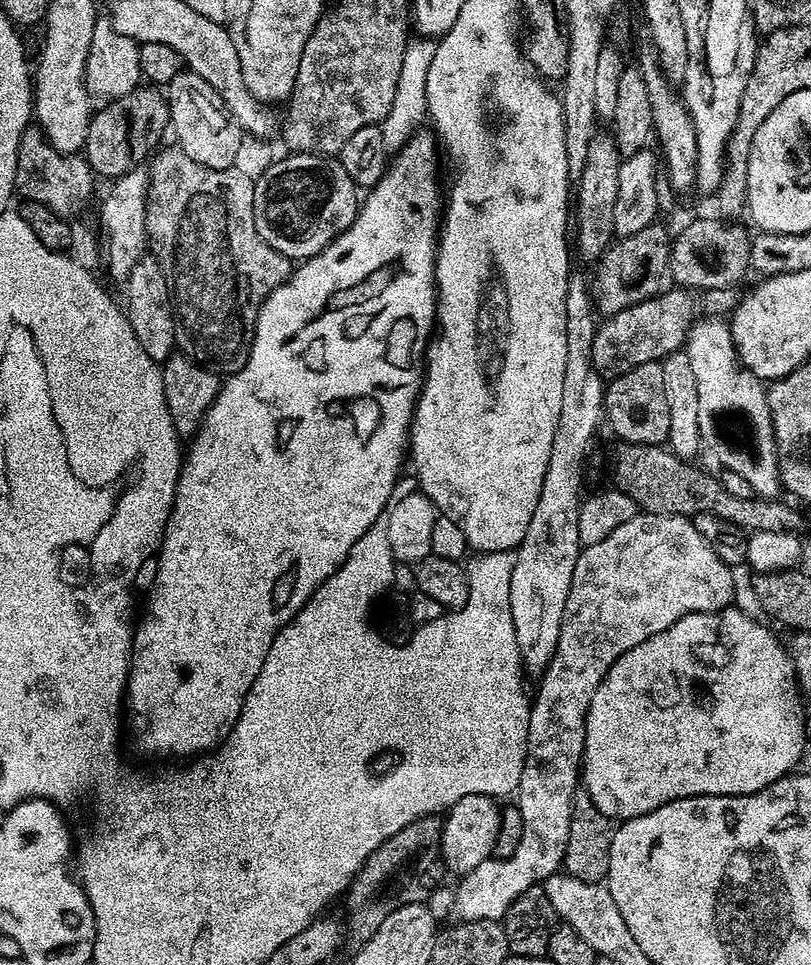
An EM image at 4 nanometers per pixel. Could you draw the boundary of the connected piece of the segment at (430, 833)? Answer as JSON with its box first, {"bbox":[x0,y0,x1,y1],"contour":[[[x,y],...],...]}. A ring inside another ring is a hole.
{"bbox":[346,814,446,946],"contour":[[[427,814],[421,816],[419,820],[410,822],[410,826],[406,826],[402,830],[398,830],[398,834],[394,834],[390,838],[386,838],[372,851],[366,858],[364,865],[360,867],[354,879],[347,885],[348,892],[348,924],[346,920],[346,936],[353,940],[353,945],[359,946],[365,944],[374,934],[374,930],[378,930],[378,926],[382,926],[384,921],[395,908],[399,908],[402,904],[419,904],[425,899],[424,892],[428,892],[443,876],[446,876],[444,866],[444,857],[440,855],[440,829],[442,820],[439,815]]]}

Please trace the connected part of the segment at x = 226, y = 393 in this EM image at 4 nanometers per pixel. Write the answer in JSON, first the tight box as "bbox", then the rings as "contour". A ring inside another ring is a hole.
{"bbox":[126,130,442,754],"contour":[[[420,130],[420,131],[417,131],[417,132],[416,132],[416,133],[415,133],[415,134],[413,134],[413,135],[411,135],[411,136],[410,136],[410,137],[409,137],[409,139],[408,139],[408,142],[407,142],[407,144],[405,144],[405,145],[404,145],[404,147],[403,147],[403,148],[401,148],[401,149],[400,149],[400,150],[399,150],[399,151],[397,151],[397,152],[396,152],[396,153],[395,153],[395,155],[393,155],[393,156],[392,156],[392,157],[391,157],[391,160],[390,160],[390,163],[389,163],[389,164],[388,164],[388,165],[387,165],[387,168],[386,168],[386,171],[385,171],[385,172],[384,172],[384,174],[383,174],[383,176],[382,176],[382,177],[381,177],[381,179],[380,179],[380,180],[379,180],[379,181],[378,181],[378,182],[377,182],[377,184],[376,184],[376,185],[374,185],[374,186],[372,186],[372,187],[371,187],[371,188],[369,188],[369,189],[367,189],[367,192],[366,192],[366,195],[365,195],[365,196],[368,196],[368,197],[366,197],[366,198],[365,198],[365,200],[364,200],[364,197],[363,197],[363,200],[362,200],[362,203],[361,203],[361,204],[360,204],[360,205],[359,205],[359,207],[357,207],[357,210],[356,210],[356,217],[355,217],[355,218],[354,218],[354,222],[353,222],[353,223],[352,223],[352,224],[351,224],[351,225],[350,225],[350,227],[349,227],[349,228],[347,228],[347,230],[345,230],[345,232],[344,232],[344,233],[343,233],[343,234],[341,234],[341,235],[340,235],[340,236],[339,236],[339,237],[338,237],[338,238],[334,238],[334,239],[333,239],[333,240],[331,240],[331,241],[330,241],[330,242],[329,242],[329,243],[328,243],[328,244],[327,244],[327,245],[326,245],[326,247],[325,247],[325,248],[324,248],[324,249],[323,249],[323,250],[322,250],[322,251],[320,251],[320,253],[318,253],[318,255],[317,255],[317,256],[311,256],[311,257],[310,257],[310,259],[308,259],[308,260],[305,260],[305,261],[303,261],[303,262],[300,262],[300,263],[297,263],[297,264],[296,264],[296,265],[295,265],[295,267],[293,267],[293,270],[292,270],[292,274],[291,274],[291,276],[289,276],[289,278],[288,278],[288,280],[287,280],[287,281],[285,281],[285,283],[284,283],[284,284],[279,284],[279,285],[278,285],[278,287],[277,287],[277,288],[275,288],[275,290],[273,290],[273,291],[272,291],[272,293],[270,293],[270,294],[269,294],[269,295],[268,295],[268,296],[267,296],[267,297],[266,297],[266,307],[264,307],[264,306],[261,306],[261,307],[260,307],[260,309],[259,309],[259,310],[258,310],[258,318],[257,318],[257,319],[256,319],[256,329],[255,329],[255,330],[253,330],[253,332],[252,332],[252,344],[251,344],[251,345],[250,345],[250,347],[248,347],[248,357],[247,357],[247,358],[246,358],[246,362],[245,362],[245,363],[244,363],[244,365],[242,365],[242,366],[241,366],[241,368],[240,368],[240,369],[238,369],[238,370],[237,370],[237,372],[234,372],[234,373],[231,373],[231,375],[229,375],[229,376],[228,376],[228,377],[227,377],[227,379],[225,379],[225,380],[228,380],[228,381],[226,381],[226,382],[225,382],[225,384],[224,384],[224,385],[222,385],[222,386],[221,386],[221,385],[219,385],[219,388],[218,388],[218,391],[217,391],[217,393],[216,393],[216,397],[215,397],[215,398],[213,398],[213,399],[212,399],[212,404],[211,404],[211,406],[210,406],[210,407],[208,407],[208,408],[207,408],[207,410],[205,410],[205,412],[204,412],[204,419],[203,419],[203,420],[201,420],[201,421],[200,421],[200,427],[199,427],[199,428],[197,428],[197,429],[196,429],[196,435],[195,435],[195,436],[193,436],[193,437],[191,437],[191,440],[190,440],[190,443],[189,443],[189,444],[192,444],[192,445],[190,445],[190,446],[189,446],[189,448],[188,448],[188,445],[187,445],[187,448],[186,448],[186,455],[185,455],[185,456],[184,456],[184,457],[183,457],[183,460],[182,460],[182,463],[181,463],[181,465],[180,465],[180,477],[179,477],[179,478],[178,478],[178,482],[177,482],[177,483],[176,483],[176,496],[175,496],[175,498],[173,498],[173,499],[172,499],[172,514],[171,514],[171,516],[169,516],[169,517],[168,517],[168,527],[167,527],[167,529],[166,529],[166,531],[165,531],[165,533],[164,533],[164,535],[163,535],[163,537],[162,537],[162,539],[161,539],[161,541],[160,541],[160,543],[159,543],[159,545],[158,545],[158,555],[157,555],[157,556],[156,556],[156,557],[155,557],[155,560],[156,560],[156,559],[157,559],[157,560],[156,560],[156,577],[154,577],[154,578],[153,578],[153,580],[152,580],[152,589],[150,589],[150,590],[149,590],[149,592],[148,592],[148,605],[146,605],[146,606],[145,606],[145,608],[144,608],[144,617],[142,617],[142,618],[141,618],[141,620],[140,620],[140,617],[139,617],[139,620],[138,620],[138,627],[137,627],[137,628],[136,628],[136,629],[135,629],[135,631],[133,631],[133,633],[132,633],[132,659],[131,659],[131,660],[129,660],[129,662],[128,662],[128,686],[127,686],[127,689],[126,689],[126,708],[127,708],[127,711],[128,711],[128,708],[129,708],[129,710],[130,710],[130,711],[132,711],[132,728],[133,728],[133,730],[134,730],[134,731],[136,731],[136,740],[137,740],[137,742],[138,742],[138,743],[140,743],[140,744],[141,744],[141,746],[142,746],[142,747],[144,747],[144,748],[145,748],[145,750],[146,750],[146,751],[148,751],[148,752],[192,752],[192,753],[191,753],[191,754],[200,754],[200,753],[203,753],[203,752],[204,752],[204,751],[205,751],[205,750],[212,750],[212,749],[215,749],[215,748],[216,748],[216,747],[217,747],[217,745],[219,745],[219,743],[220,743],[220,741],[221,741],[221,739],[222,739],[222,737],[223,737],[223,736],[224,736],[224,735],[225,735],[225,733],[227,733],[227,731],[228,731],[228,729],[229,729],[229,728],[231,728],[231,726],[232,726],[232,723],[234,723],[234,721],[235,721],[235,720],[236,720],[236,719],[237,719],[237,717],[239,717],[239,716],[240,716],[240,710],[241,710],[241,708],[242,708],[242,706],[243,706],[243,705],[244,705],[244,699],[245,699],[245,698],[246,698],[246,694],[247,694],[247,693],[248,693],[248,691],[249,691],[249,690],[250,690],[250,686],[251,686],[251,685],[252,685],[252,683],[253,683],[253,682],[254,682],[254,678],[258,678],[258,674],[259,674],[259,673],[260,673],[260,671],[261,671],[261,670],[262,670],[262,662],[263,662],[263,661],[264,661],[264,659],[265,659],[265,658],[266,658],[266,654],[267,654],[267,653],[268,653],[268,651],[269,651],[269,650],[270,650],[270,646],[271,646],[271,645],[272,645],[272,643],[273,643],[273,642],[274,642],[274,638],[275,638],[275,637],[276,637],[276,633],[277,633],[277,632],[279,632],[279,631],[280,631],[280,629],[281,629],[281,628],[283,628],[283,627],[284,627],[284,625],[286,625],[286,624],[288,624],[288,623],[289,623],[289,622],[290,622],[290,621],[292,621],[292,620],[293,620],[293,618],[294,618],[294,617],[296,617],[296,615],[298,615],[298,614],[299,614],[299,613],[300,613],[300,611],[301,611],[301,610],[302,610],[302,606],[303,606],[303,605],[304,605],[304,603],[305,603],[305,602],[307,602],[307,600],[309,600],[309,599],[310,599],[310,597],[311,597],[311,596],[313,596],[313,594],[315,594],[315,592],[316,592],[316,589],[318,589],[318,588],[320,588],[320,587],[322,587],[322,585],[323,585],[323,584],[324,584],[324,583],[325,583],[325,582],[326,582],[326,578],[330,578],[330,577],[331,577],[331,576],[332,576],[332,575],[334,575],[334,574],[335,574],[335,573],[336,573],[336,571],[337,571],[337,570],[338,570],[338,569],[340,569],[340,563],[341,563],[341,562],[343,562],[343,561],[344,561],[344,559],[345,559],[345,558],[346,558],[346,554],[348,554],[348,553],[349,553],[349,552],[350,552],[350,546],[354,546],[354,542],[358,542],[358,538],[362,538],[362,534],[366,534],[366,530],[370,530],[370,526],[371,526],[371,525],[372,525],[372,523],[374,523],[374,522],[375,522],[375,521],[376,521],[376,520],[378,520],[378,519],[381,519],[381,516],[382,516],[382,515],[383,515],[383,514],[384,514],[384,513],[385,513],[385,510],[386,510],[386,507],[387,507],[387,506],[388,506],[388,505],[389,505],[389,502],[390,502],[390,499],[391,499],[391,498],[392,498],[392,497],[393,497],[393,494],[392,494],[392,491],[394,491],[394,490],[395,490],[395,488],[396,488],[396,479],[398,479],[398,478],[399,478],[399,476],[400,476],[400,463],[402,463],[402,462],[403,462],[403,460],[404,460],[404,463],[405,463],[405,460],[406,460],[406,449],[407,449],[407,448],[408,448],[408,447],[409,447],[409,444],[410,444],[410,433],[411,433],[411,430],[412,430],[412,414],[413,414],[413,412],[415,412],[415,411],[416,411],[416,398],[417,398],[417,396],[419,396],[419,395],[420,395],[420,385],[421,385],[421,383],[422,383],[422,373],[423,373],[423,371],[424,371],[424,369],[425,369],[425,367],[426,367],[426,353],[427,353],[427,350],[428,350],[428,345],[429,345],[429,343],[430,343],[430,341],[431,341],[431,340],[432,340],[432,339],[433,339],[433,336],[434,336],[434,329],[435,329],[435,328],[436,328],[436,301],[437,301],[437,299],[436,299],[436,241],[437,241],[437,239],[438,239],[438,229],[439,229],[439,227],[440,227],[440,221],[441,221],[441,219],[442,219],[442,184],[441,184],[441,188],[440,188],[440,184],[439,184],[439,182],[438,182],[438,181],[436,181],[436,148],[437,148],[437,152],[438,152],[438,144],[437,144],[437,141],[436,141],[436,140],[435,140],[435,139],[434,139],[434,136],[433,136],[433,133],[432,133],[432,132],[431,132],[431,131],[428,131],[428,132],[424,132],[424,130]]]}

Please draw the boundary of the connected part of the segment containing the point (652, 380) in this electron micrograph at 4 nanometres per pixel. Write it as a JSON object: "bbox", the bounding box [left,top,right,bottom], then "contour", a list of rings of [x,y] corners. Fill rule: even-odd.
{"bbox":[603,361,668,445],"contour":[[[661,361],[642,362],[626,374],[611,377],[604,390],[603,419],[625,444],[663,445],[668,438],[668,411]]]}

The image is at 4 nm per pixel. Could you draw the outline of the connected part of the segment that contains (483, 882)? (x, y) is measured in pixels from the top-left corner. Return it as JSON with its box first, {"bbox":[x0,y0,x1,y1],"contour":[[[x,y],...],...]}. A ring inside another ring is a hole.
{"bbox":[456,514,736,921],"contour":[[[637,514],[630,518],[630,522],[622,522],[618,530],[606,534],[602,542],[581,547],[562,614],[557,649],[549,660],[548,668],[539,677],[540,689],[536,696],[534,692],[528,709],[528,749],[518,789],[518,807],[524,831],[522,842],[518,842],[510,856],[484,860],[479,866],[474,866],[474,870],[459,877],[460,885],[456,888],[457,921],[503,921],[511,903],[524,890],[561,871],[567,835],[570,834],[572,799],[582,776],[586,714],[590,710],[594,690],[598,690],[602,678],[606,678],[610,666],[614,666],[618,657],[638,646],[638,642],[646,642],[646,638],[674,626],[678,618],[691,612],[719,612],[721,608],[729,607],[733,603],[732,591],[736,588],[732,572],[733,569],[724,564],[714,550],[710,550],[710,542],[698,534],[691,519],[686,516]]]}

